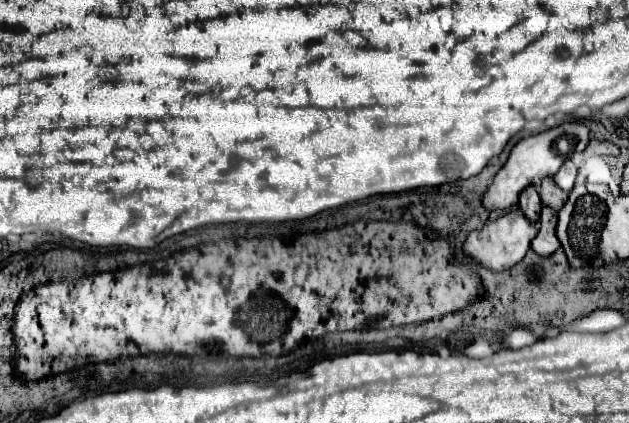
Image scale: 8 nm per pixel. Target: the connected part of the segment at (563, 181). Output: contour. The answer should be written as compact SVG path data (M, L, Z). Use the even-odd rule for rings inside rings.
M571 122L571 124L561 124L561 126L557 126L557 128L551 128L551 130L541 132L541 134L535 134L535 136L529 136L529 138L519 140L519 142L513 146L513 150L511 150L511 154L509 154L505 166L495 174L495 180L493 180L491 186L485 190L485 194L483 194L483 206L485 206L487 210L505 210L505 208L509 208L509 206L513 206L513 204L519 202L519 194L521 194L523 188L527 188L527 186L537 186L537 184L539 184L543 178L547 178L547 176L553 176L555 184L557 184L561 190L569 192L569 190L573 188L575 176L577 176L577 166L575 166L569 158L567 158L567 162L565 162L565 156L561 156L561 154L555 150L555 148L559 148L559 140L563 140L563 144L565 144L565 140L567 140L567 144L565 144L565 148L569 146L567 152L569 152L569 150L571 150L571 154L583 152L585 146L589 144L589 128L583 126L581 122Z

